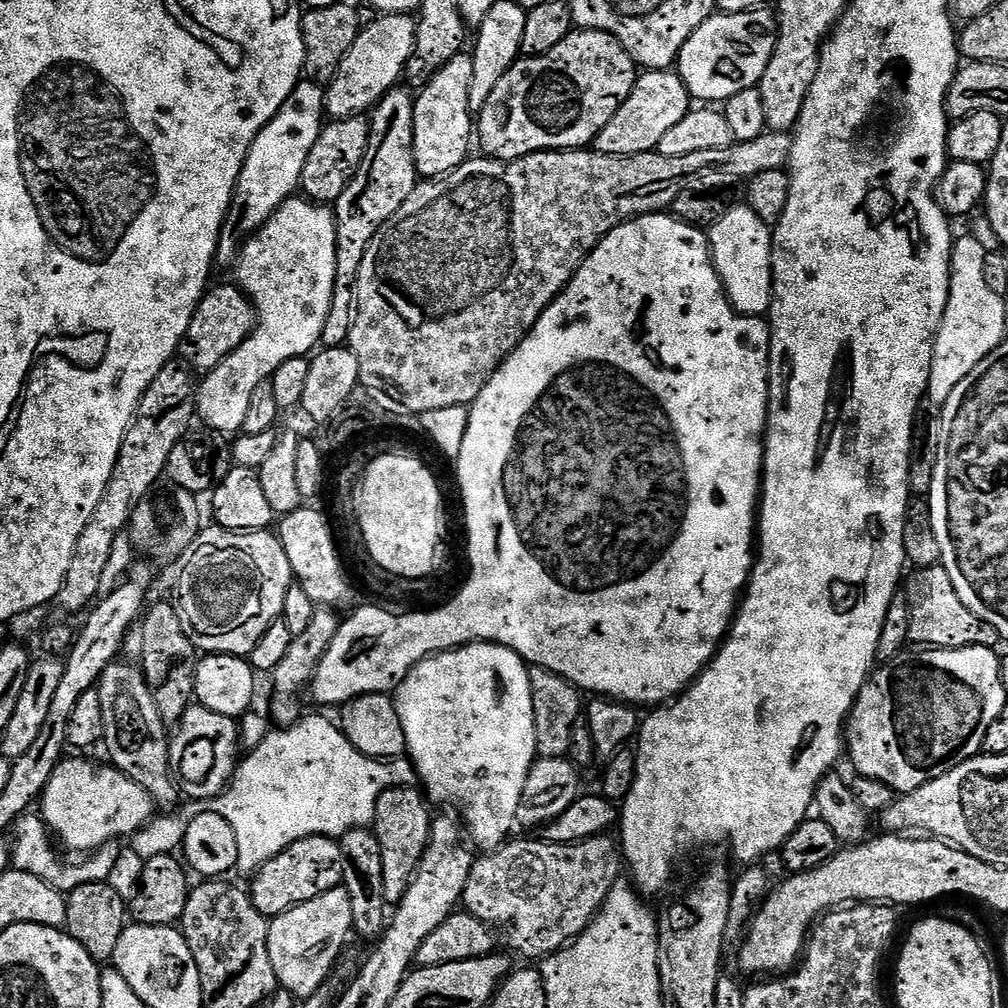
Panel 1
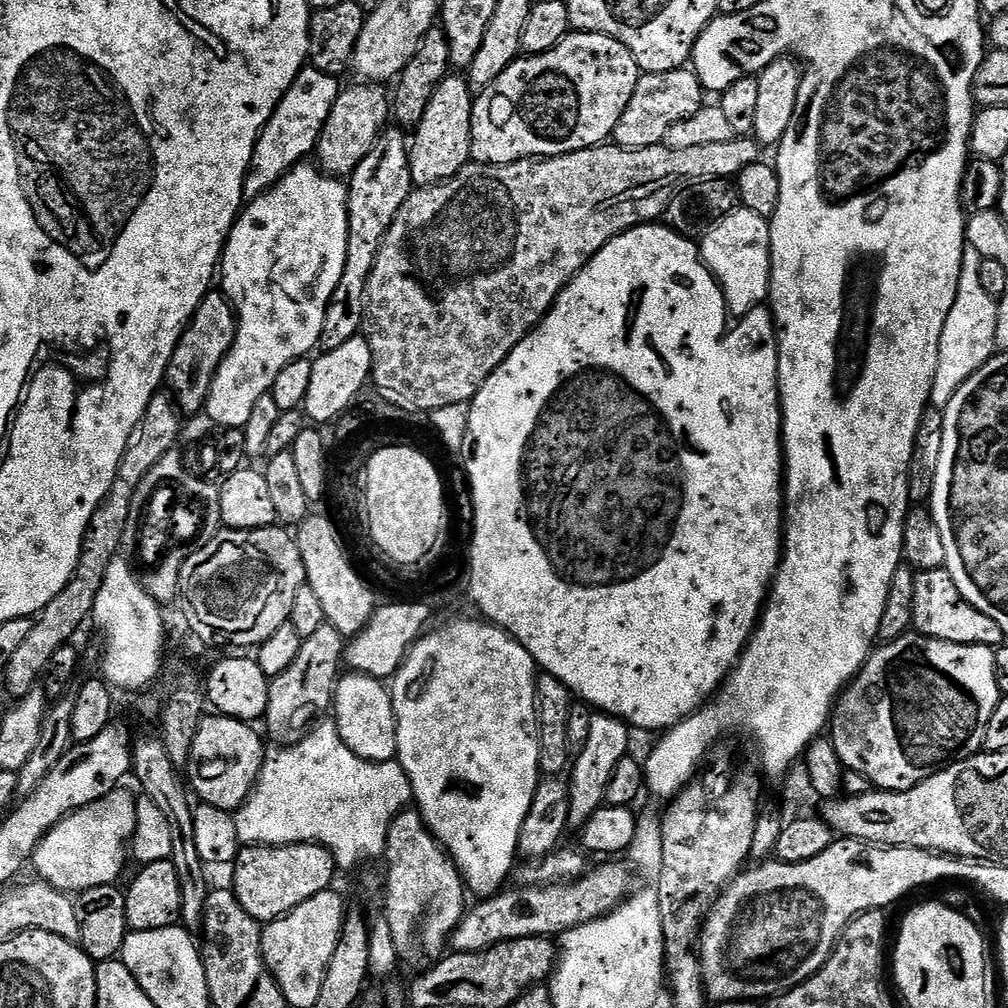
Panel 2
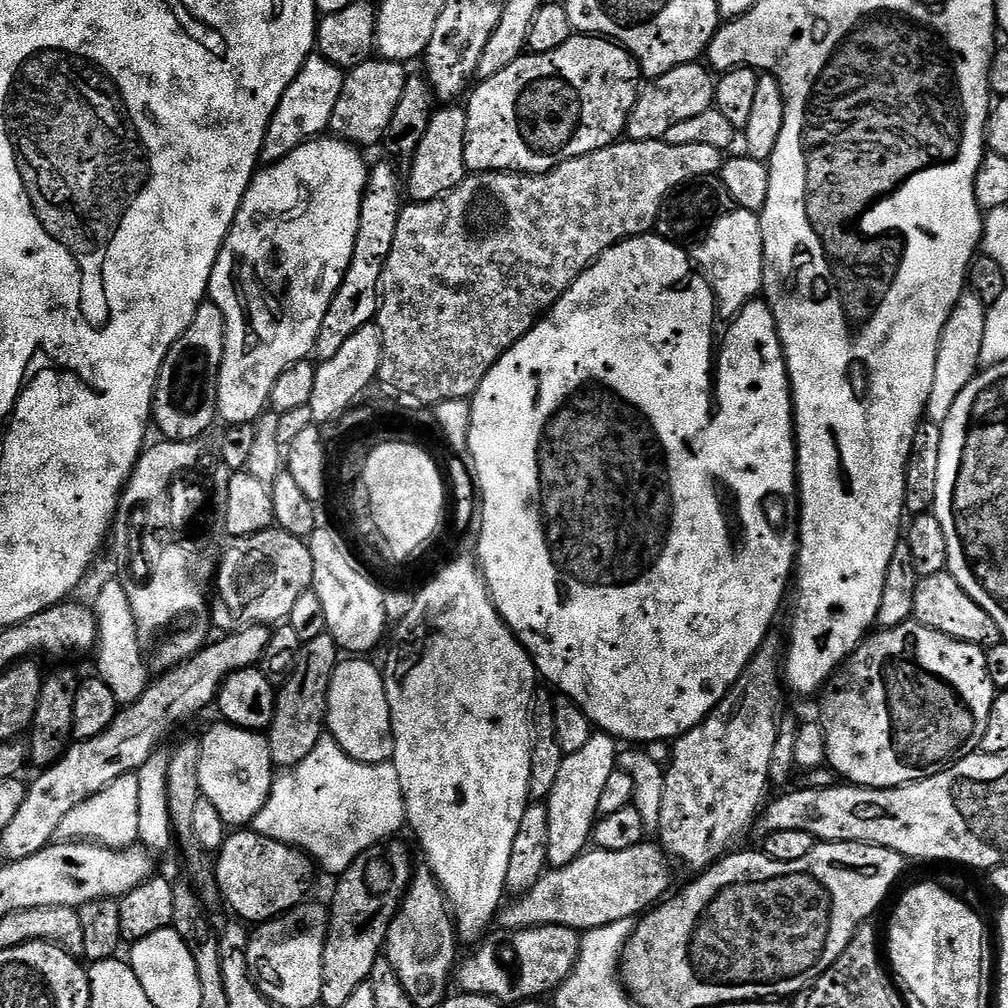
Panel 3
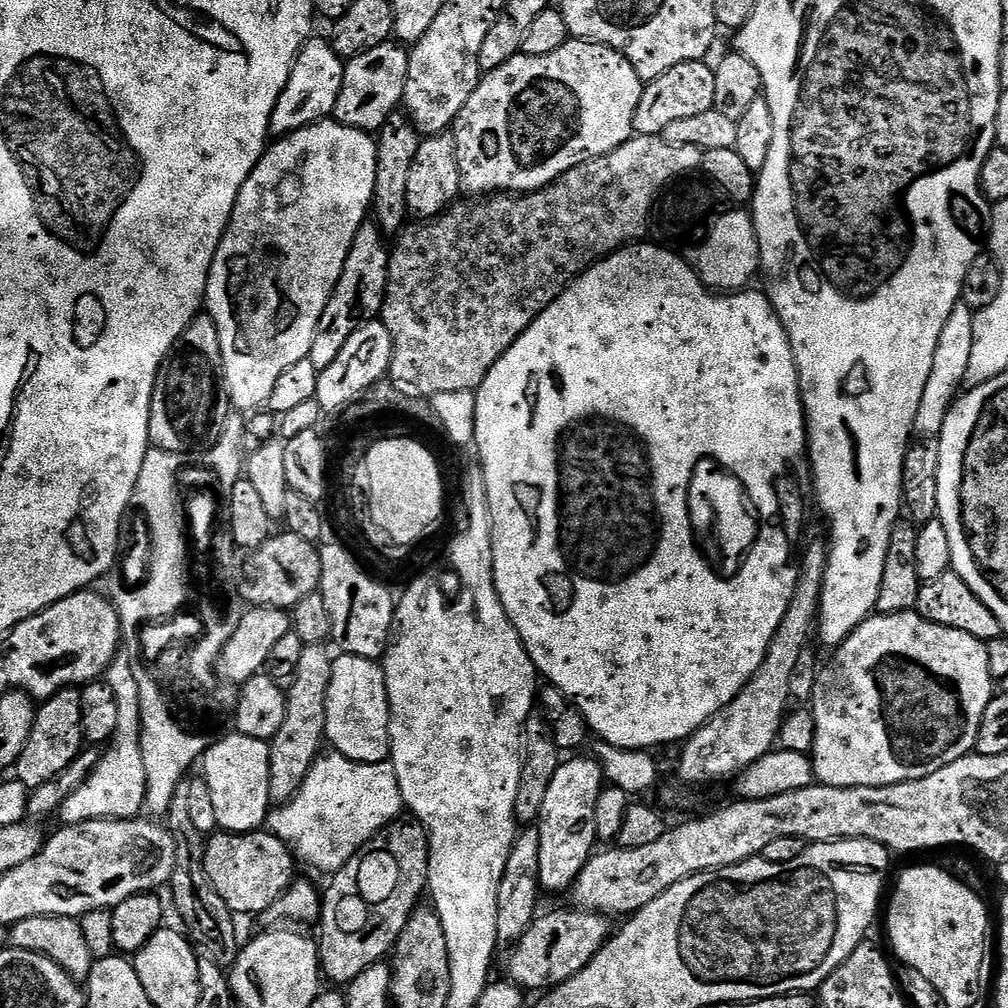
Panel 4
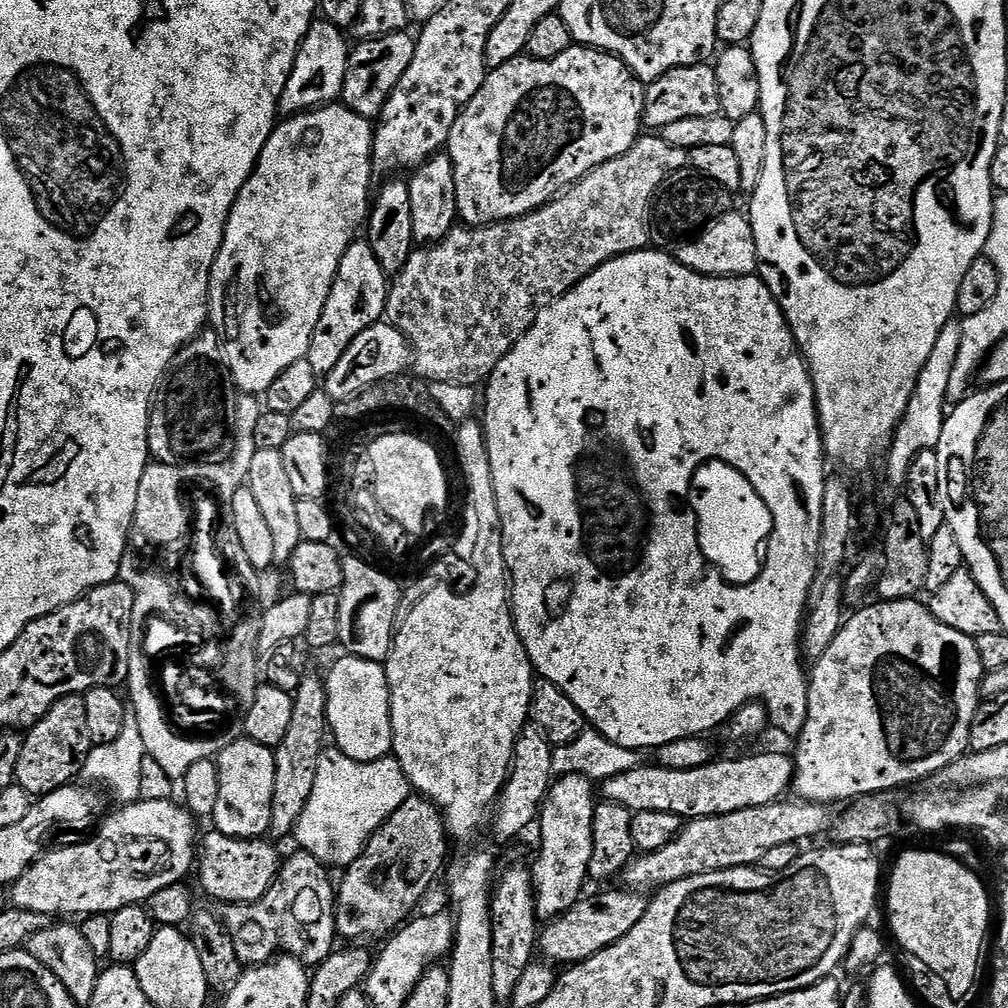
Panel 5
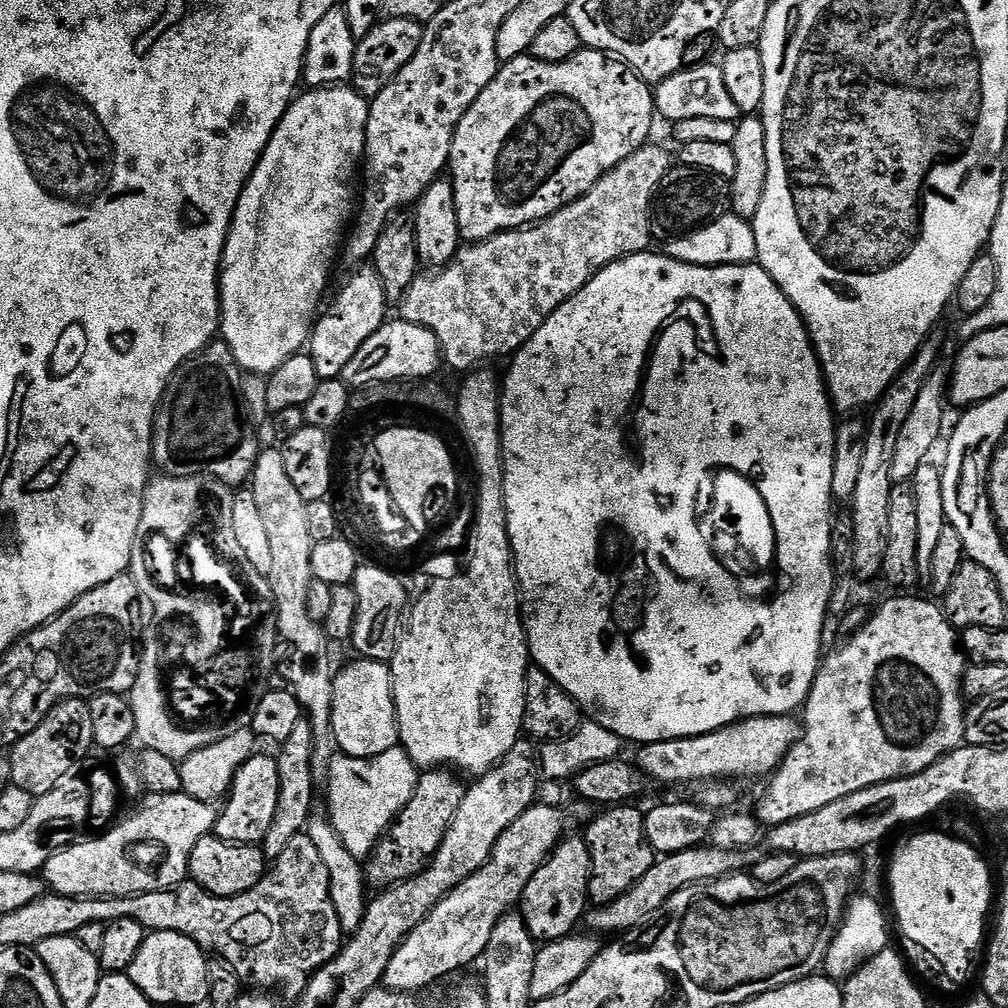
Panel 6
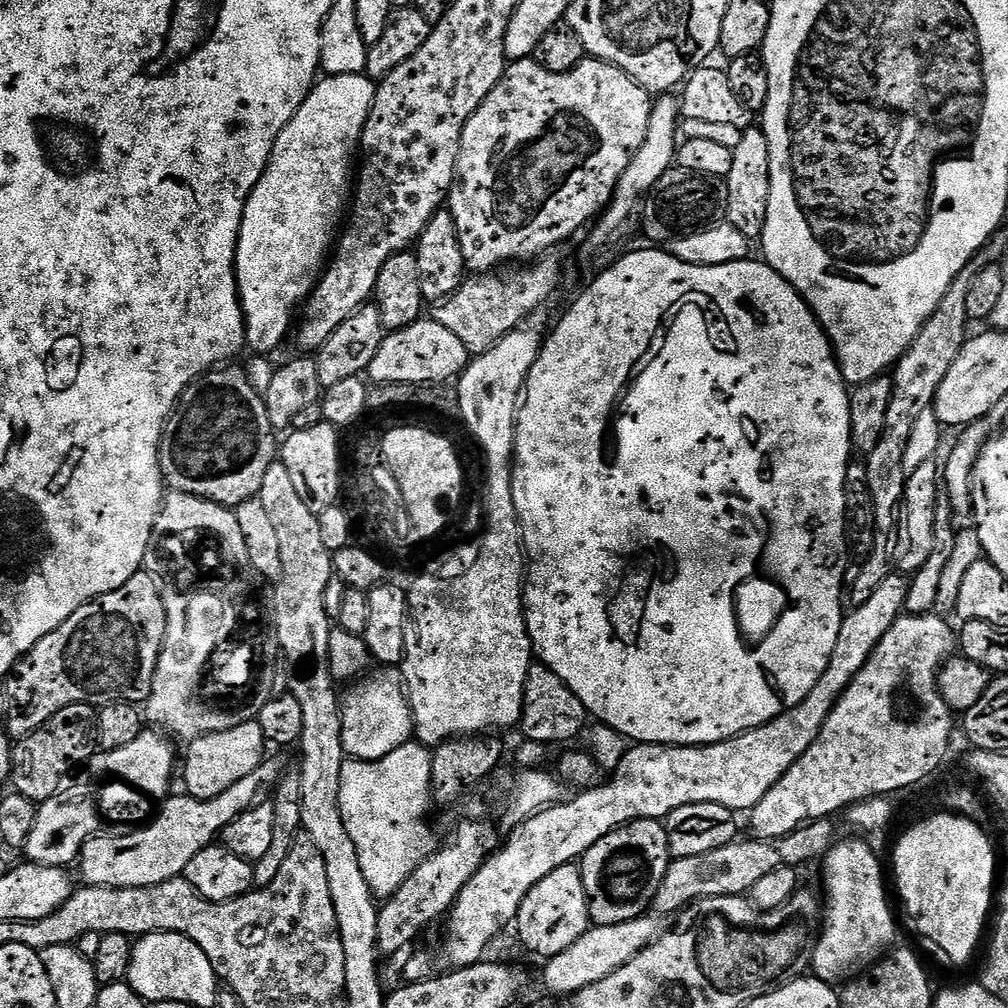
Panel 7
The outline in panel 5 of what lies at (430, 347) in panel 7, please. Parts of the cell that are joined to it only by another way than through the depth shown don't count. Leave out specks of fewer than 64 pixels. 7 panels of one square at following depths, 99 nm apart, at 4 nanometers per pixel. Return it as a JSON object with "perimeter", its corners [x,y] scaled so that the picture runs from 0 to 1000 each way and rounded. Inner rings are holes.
{"perimeter":[[[378,319],[368,321],[351,339],[347,339],[347,347],[339,351],[339,356],[335,358],[335,363],[327,367],[323,375],[323,388],[327,395],[334,399],[347,397],[350,393],[360,389],[363,385],[368,385],[377,377],[388,377],[396,374],[397,369],[407,361],[407,342],[402,333],[390,321]]]}

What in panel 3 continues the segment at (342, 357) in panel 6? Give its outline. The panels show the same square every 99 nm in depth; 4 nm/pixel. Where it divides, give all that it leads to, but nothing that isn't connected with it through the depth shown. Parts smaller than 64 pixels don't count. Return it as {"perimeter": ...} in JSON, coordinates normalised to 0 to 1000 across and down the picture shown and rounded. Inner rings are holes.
{"perimeter":[[[369,163],[365,173],[365,184],[361,186],[361,195],[355,216],[355,236],[351,240],[351,252],[347,256],[347,264],[323,308],[323,315],[319,315],[319,323],[315,327],[315,335],[312,346],[314,358],[320,359],[331,355],[343,335],[347,335],[359,323],[370,320],[373,308],[377,304],[377,277],[383,264],[383,256],[387,252],[387,244],[391,244],[391,232],[395,228],[395,216],[399,205],[399,179],[385,163]]]}

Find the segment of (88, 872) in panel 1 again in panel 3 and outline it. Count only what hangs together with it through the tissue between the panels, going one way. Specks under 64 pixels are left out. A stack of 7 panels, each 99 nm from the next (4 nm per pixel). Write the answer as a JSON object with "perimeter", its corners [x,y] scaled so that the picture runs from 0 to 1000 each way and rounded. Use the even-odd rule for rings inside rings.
{"perimeter":[[[123,769],[114,772],[103,783],[73,800],[57,819],[55,832],[86,833],[104,837],[106,841],[128,841],[138,834],[137,825],[137,770]]]}

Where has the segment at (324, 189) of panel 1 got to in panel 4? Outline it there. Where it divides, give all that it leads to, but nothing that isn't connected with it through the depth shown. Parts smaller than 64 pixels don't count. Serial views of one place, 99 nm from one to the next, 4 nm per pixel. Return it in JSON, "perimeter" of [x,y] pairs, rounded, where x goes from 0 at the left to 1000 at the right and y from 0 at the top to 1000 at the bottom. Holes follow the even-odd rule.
{"perimeter":[[[393,42],[371,46],[363,54],[348,57],[341,64],[339,89],[335,93],[331,117],[336,123],[354,127],[366,133],[376,132],[386,115],[400,104],[405,72],[404,47]]]}

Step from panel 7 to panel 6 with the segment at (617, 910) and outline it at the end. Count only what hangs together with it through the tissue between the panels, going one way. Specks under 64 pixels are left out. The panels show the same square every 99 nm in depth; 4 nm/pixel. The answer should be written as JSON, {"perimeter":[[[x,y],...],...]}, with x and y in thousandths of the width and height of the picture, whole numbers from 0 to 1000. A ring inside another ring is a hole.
{"perimeter":[[[607,800],[596,805],[599,807],[584,819],[583,825],[581,824],[585,855],[587,856],[587,870],[583,872],[583,892],[588,898],[604,897],[617,887],[621,887],[621,883],[629,880],[637,871],[637,867],[641,867],[641,863],[645,863],[645,859],[650,857],[653,852],[653,847],[645,839],[639,826],[640,807],[625,801],[629,800]]]}

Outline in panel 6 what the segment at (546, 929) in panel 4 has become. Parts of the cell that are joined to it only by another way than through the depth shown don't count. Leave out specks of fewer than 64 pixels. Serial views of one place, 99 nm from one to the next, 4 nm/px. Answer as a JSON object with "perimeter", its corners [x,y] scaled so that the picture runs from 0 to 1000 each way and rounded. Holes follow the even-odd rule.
{"perimeter":[[[705,839],[677,843],[664,849],[656,848],[651,856],[645,859],[645,863],[641,863],[641,867],[637,867],[635,874],[625,883],[621,883],[621,887],[617,887],[604,897],[588,900],[582,906],[581,917],[588,921],[588,923],[586,922],[588,926],[626,926],[628,923],[642,918],[659,900],[659,896],[669,887],[673,887],[673,883],[737,866],[739,863],[745,862],[747,857],[751,857],[755,848],[756,845],[753,840],[737,843],[716,843]]]}

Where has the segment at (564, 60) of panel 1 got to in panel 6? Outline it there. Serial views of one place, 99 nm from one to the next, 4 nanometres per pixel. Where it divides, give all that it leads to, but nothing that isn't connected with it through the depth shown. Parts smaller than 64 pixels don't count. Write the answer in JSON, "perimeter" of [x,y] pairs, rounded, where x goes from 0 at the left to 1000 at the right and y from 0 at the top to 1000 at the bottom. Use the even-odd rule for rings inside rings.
{"perimeter":[[[580,47],[573,54],[569,54],[569,58],[565,58],[561,63],[534,62],[526,54],[503,61],[490,77],[490,81],[486,81],[486,85],[482,85],[482,89],[478,89],[478,93],[474,93],[470,105],[466,105],[466,109],[462,109],[458,121],[452,123],[450,141],[446,145],[444,167],[450,185],[450,200],[454,208],[454,228],[457,239],[479,240],[496,230],[510,230],[513,226],[523,226],[535,222],[536,219],[543,218],[554,208],[561,206],[565,200],[580,194],[589,185],[589,181],[593,181],[602,171],[609,169],[609,165],[613,165],[613,161],[625,157],[625,153],[629,153],[629,149],[644,142],[646,135],[643,134],[647,131],[650,109],[651,100],[645,84],[637,79],[631,70],[624,67],[618,60],[602,52],[594,52],[592,48]]]}

